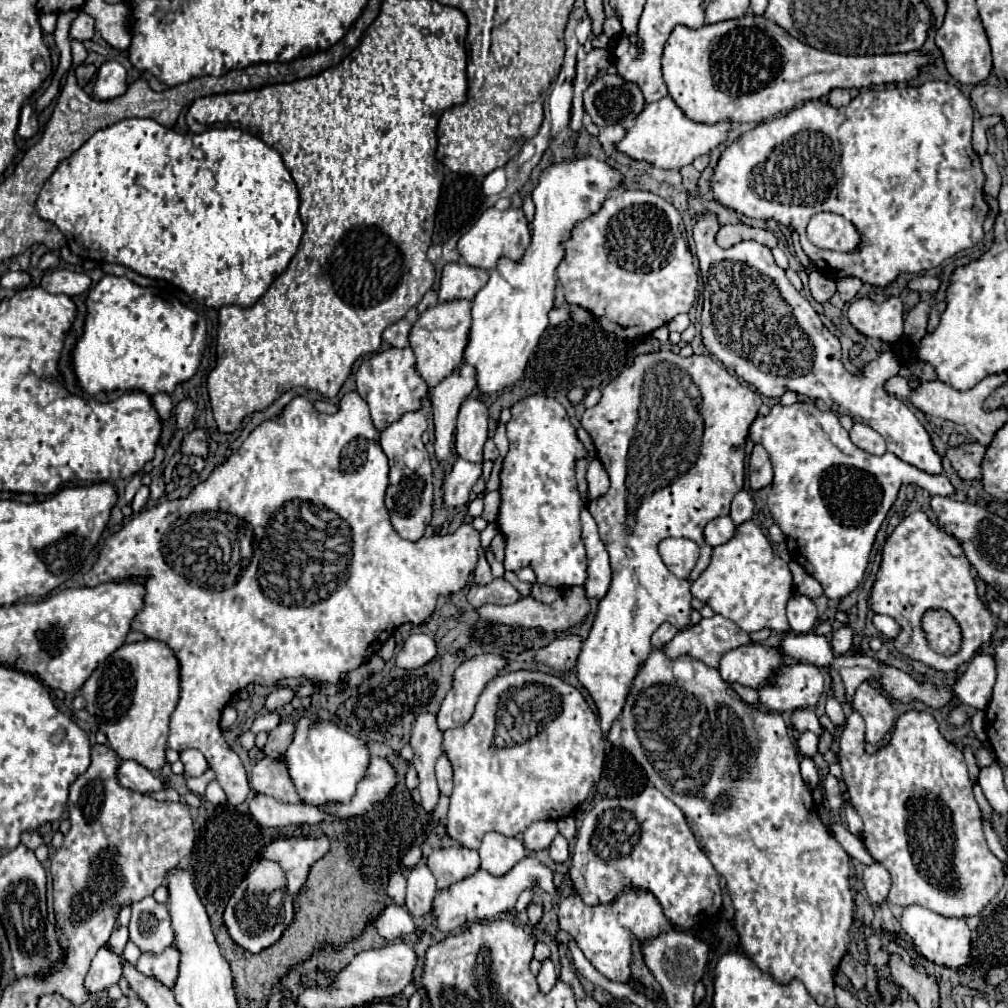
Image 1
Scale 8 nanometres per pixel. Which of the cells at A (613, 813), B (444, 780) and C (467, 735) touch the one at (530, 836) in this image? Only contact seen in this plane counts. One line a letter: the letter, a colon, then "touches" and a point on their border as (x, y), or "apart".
A: apart
B: apart
C: touches (535, 821)

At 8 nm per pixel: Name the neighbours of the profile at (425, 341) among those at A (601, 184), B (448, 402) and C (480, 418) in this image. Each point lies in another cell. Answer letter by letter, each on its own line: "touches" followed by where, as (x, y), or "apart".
A: touches (468, 332)
B: touches (446, 376)
C: apart

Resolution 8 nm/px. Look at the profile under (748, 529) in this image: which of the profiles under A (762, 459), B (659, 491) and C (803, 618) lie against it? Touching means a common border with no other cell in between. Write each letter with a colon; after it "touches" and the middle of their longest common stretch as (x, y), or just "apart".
A: apart
B: touches (701, 573)
C: touches (786, 612)

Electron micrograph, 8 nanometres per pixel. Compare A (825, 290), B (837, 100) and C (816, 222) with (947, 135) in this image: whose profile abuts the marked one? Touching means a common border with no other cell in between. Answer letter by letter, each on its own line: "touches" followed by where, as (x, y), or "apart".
A: touches (825, 274)
B: touches (840, 106)
C: touches (831, 249)

